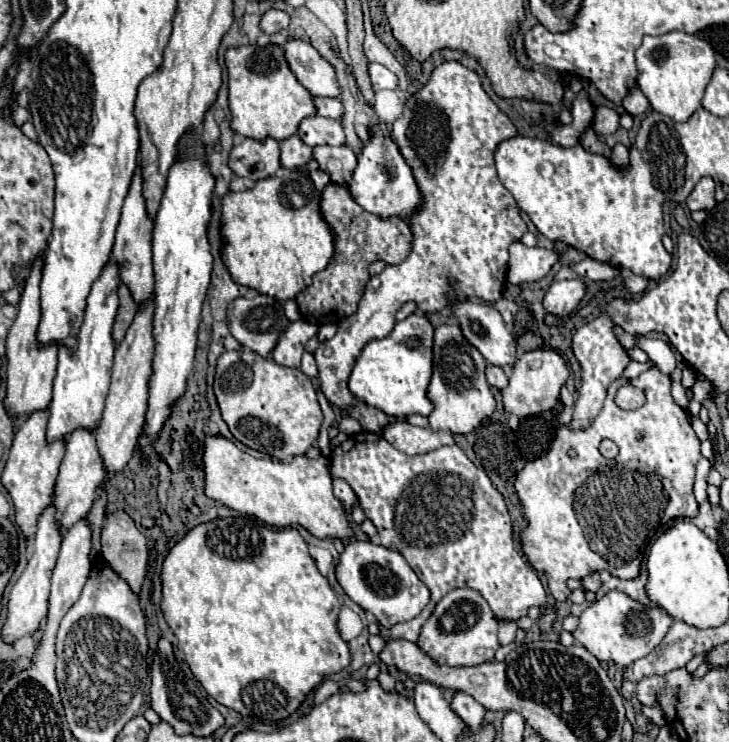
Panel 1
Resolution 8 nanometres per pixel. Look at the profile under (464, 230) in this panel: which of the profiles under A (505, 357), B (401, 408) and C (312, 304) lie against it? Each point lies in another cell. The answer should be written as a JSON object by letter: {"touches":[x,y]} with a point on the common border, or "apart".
{"A":{"touches":[472,300]},"B":{"touches":[358,356]},"C":{"touches":[410,246]}}

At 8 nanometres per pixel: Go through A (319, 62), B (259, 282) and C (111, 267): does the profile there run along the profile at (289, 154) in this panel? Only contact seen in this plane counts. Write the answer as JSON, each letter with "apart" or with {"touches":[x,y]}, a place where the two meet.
{"A":"apart","B":{"touches":[298,168]},"C":"apart"}

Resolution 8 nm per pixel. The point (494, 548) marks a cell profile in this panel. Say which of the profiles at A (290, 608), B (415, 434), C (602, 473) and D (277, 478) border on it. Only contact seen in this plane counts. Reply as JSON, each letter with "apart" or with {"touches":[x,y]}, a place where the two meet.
{"A":"apart","B":{"touches":[409,452]},"C":{"touches":[530,564]},"D":{"touches":[328,467]}}

